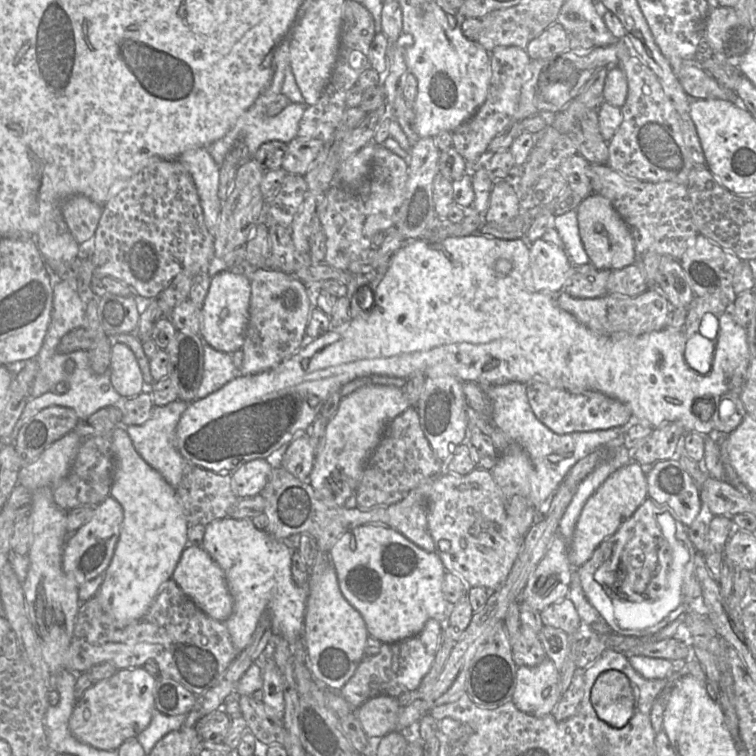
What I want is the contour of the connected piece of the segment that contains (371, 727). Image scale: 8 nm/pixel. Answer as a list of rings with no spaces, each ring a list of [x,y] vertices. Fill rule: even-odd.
[[[378,695],[357,707],[355,716],[368,737],[383,737],[389,732],[397,730],[400,709],[397,697]]]

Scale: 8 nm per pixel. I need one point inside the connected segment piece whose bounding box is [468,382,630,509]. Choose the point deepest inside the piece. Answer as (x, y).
(512, 424)

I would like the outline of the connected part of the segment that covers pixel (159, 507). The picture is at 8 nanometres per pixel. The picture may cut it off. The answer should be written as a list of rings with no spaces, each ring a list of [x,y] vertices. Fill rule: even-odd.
[[[116,427],[112,432],[112,452],[115,468],[110,496],[121,505],[124,519],[113,557],[103,573],[104,581],[96,596],[104,611],[114,619],[116,626],[123,628],[147,613],[160,589],[171,579],[181,554],[187,547],[189,523],[176,489],[137,453],[124,427]]]

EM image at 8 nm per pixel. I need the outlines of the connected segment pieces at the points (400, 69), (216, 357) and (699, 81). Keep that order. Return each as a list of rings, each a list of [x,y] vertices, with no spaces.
[[[403,34],[397,43],[389,43],[387,50],[387,68],[380,75],[378,85],[383,85],[386,93],[386,110],[389,111],[389,119],[392,119],[395,110],[395,99],[399,91],[402,91],[401,78],[408,72],[405,61],[405,48],[413,44],[411,35]]]
[[[204,344],[204,370],[196,399],[203,399],[224,387],[238,375],[230,354]]]
[[[669,57],[668,62],[684,91],[691,99],[736,101],[735,93],[719,85],[709,73],[701,68],[698,59]]]

